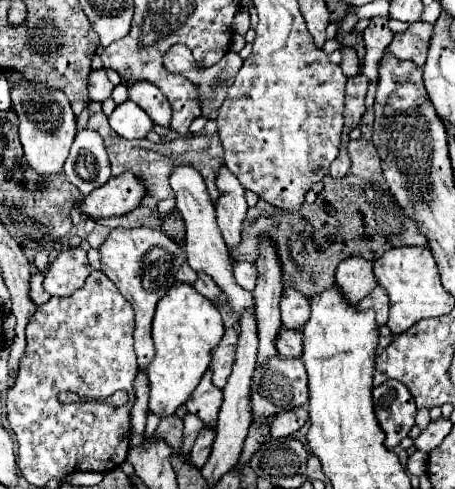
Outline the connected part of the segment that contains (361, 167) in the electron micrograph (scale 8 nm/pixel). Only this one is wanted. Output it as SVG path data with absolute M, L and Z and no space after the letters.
M359 138L349 142L347 152L351 158L349 172L343 178L325 176L325 188L313 204L303 204L295 212L285 212L259 198L259 202L247 212L241 244L235 248L235 256L231 258L255 262L265 236L277 250L279 264L283 268L283 288L293 288L305 298L315 298L333 288L335 268L349 256L361 256L375 262L395 246L425 246L425 236L419 234L415 222L391 196L381 174L381 160L375 146L369 140Z

